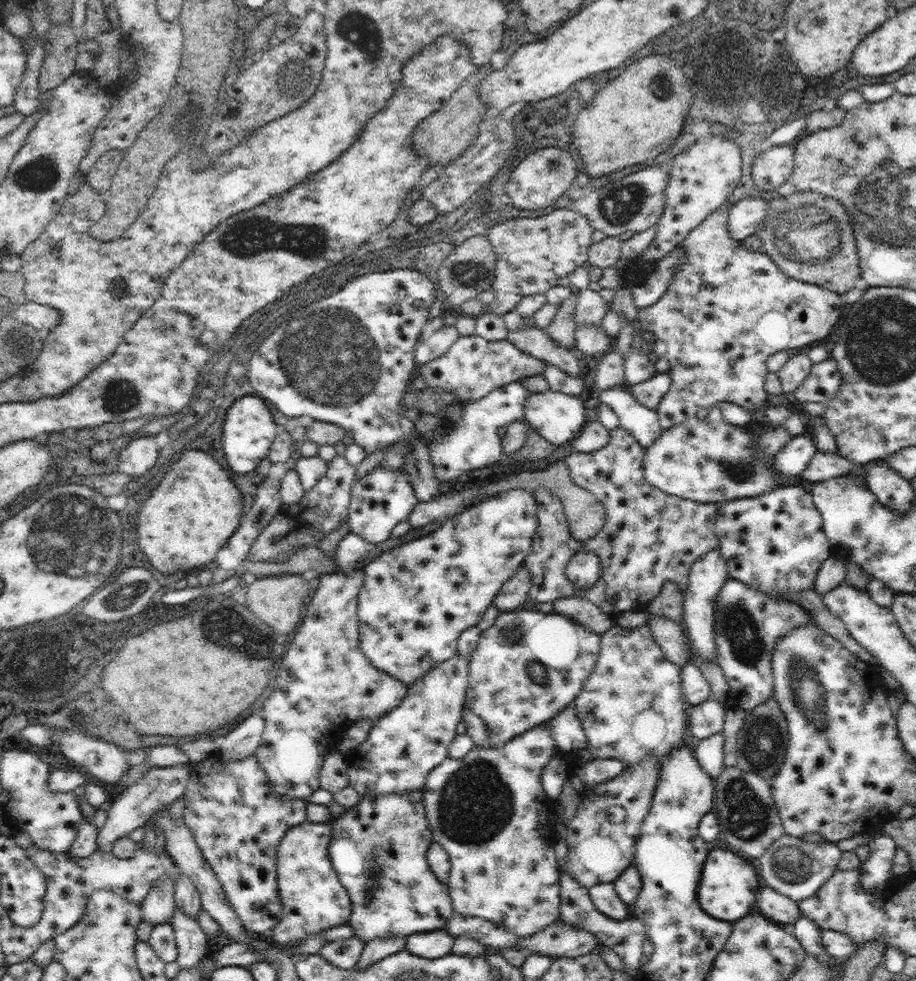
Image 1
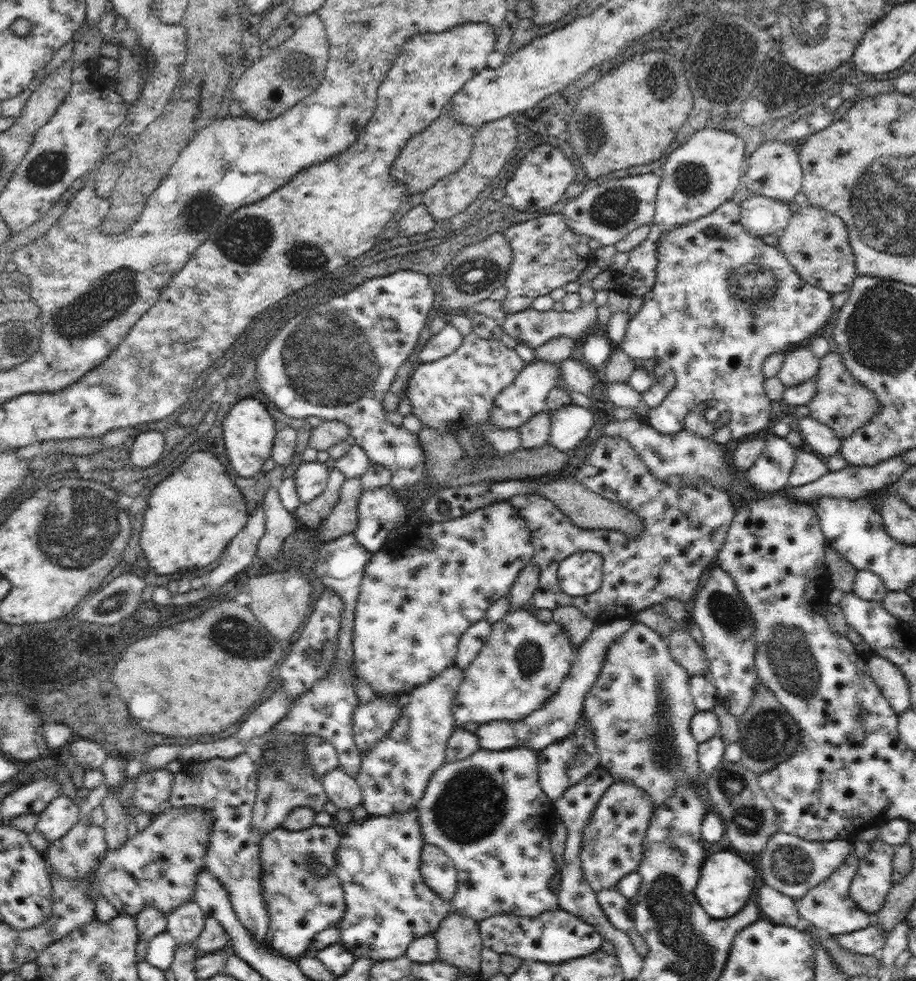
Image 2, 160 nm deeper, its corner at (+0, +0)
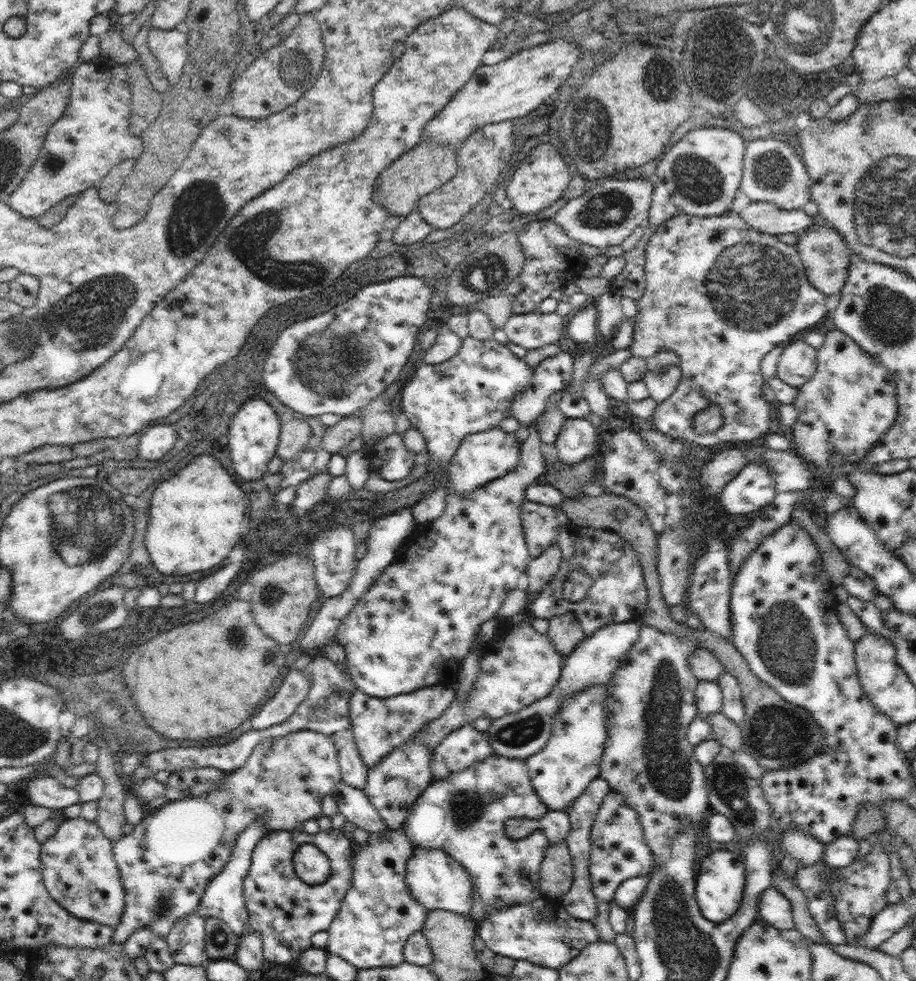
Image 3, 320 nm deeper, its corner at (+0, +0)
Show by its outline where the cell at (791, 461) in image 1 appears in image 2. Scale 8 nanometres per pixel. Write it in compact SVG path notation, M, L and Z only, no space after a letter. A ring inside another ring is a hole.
M770 434L765 449L756 462L744 472L744 476L758 492L783 490L788 486L789 474L797 454L803 449L807 448L794 448L785 438Z

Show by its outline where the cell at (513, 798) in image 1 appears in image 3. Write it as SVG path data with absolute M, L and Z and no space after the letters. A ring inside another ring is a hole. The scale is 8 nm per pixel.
M493 753L488 758L475 762L466 770L453 774L451 778L436 780L428 785L428 788L425 788L425 791L416 799L415 805L404 820L402 829L412 846L443 850L467 870L473 882L471 916L475 920L484 920L482 916L488 906L507 909L544 898L539 889L539 870L551 842L542 829L534 830L523 839L510 840L505 834L504 822L509 818L541 819L548 812L548 807L532 786L525 759L508 758Z

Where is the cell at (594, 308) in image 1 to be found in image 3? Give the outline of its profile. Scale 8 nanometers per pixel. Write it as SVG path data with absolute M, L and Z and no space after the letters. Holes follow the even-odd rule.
M537 310L528 314L516 314L508 319L503 331L509 341L526 348L526 351L558 343L568 318L558 313L544 314Z

